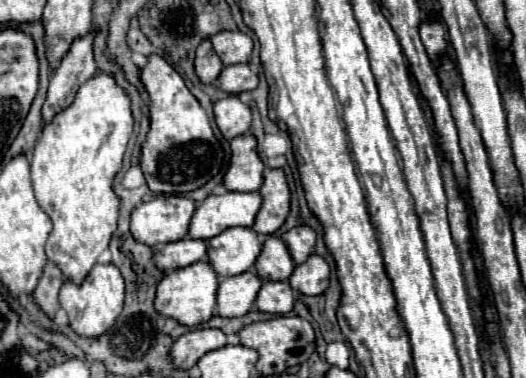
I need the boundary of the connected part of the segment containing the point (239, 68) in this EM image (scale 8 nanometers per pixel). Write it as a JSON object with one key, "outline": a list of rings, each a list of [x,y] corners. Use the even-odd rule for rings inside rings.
{"outline":[[[248,63],[228,65],[222,69],[220,87],[222,91],[232,93],[232,95],[238,95],[242,91],[252,91],[258,87],[258,75],[250,69]]]}

